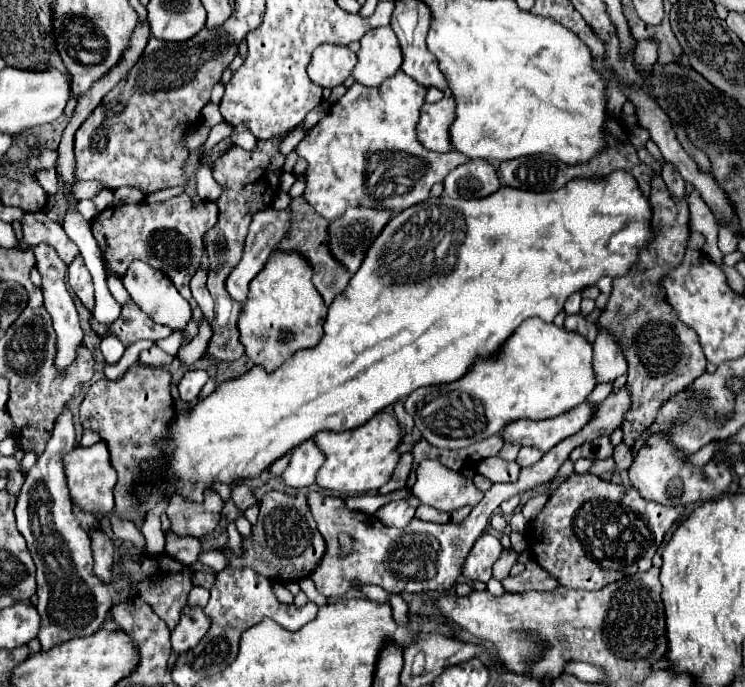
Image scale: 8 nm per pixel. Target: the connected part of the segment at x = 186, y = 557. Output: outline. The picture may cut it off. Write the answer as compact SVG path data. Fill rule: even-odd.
M171 530L165 532L165 552L171 554L171 558L185 562L185 564L195 564L197 554L201 552L201 542L189 536L175 536Z

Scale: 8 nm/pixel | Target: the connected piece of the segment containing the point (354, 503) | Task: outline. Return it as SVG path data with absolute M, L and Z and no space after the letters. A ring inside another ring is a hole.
M399 490L393 494L385 494L385 496L371 496L371 494L363 494L363 496L347 496L345 498L345 506L351 510L359 510L359 512L367 512L373 514L379 506L393 502L393 500L401 500L407 498L411 492L409 490Z

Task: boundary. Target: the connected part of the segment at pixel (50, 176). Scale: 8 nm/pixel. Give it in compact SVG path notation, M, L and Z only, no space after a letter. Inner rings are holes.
M53 168L51 170L39 170L35 174L35 180L39 182L41 188L45 188L51 194L55 194L59 190L59 180L57 180L57 174L53 172Z

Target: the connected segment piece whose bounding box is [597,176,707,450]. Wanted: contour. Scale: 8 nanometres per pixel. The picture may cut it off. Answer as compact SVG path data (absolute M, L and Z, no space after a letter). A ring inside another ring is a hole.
M653 176L653 190L649 196L653 218L651 218L651 232L653 238L639 249L637 262L629 268L625 276L613 280L611 298L599 316L597 324L607 328L611 334L617 336L623 354L629 364L627 372L627 388L631 390L633 408L623 422L623 442L633 450L635 442L651 428L659 408L675 396L677 392L685 390L697 376L705 372L705 356L699 346L697 334L685 326L671 304L659 298L659 284L663 274L669 268L677 266L683 260L687 238L689 238L689 208L685 200L673 200L667 186L663 184L661 176Z

